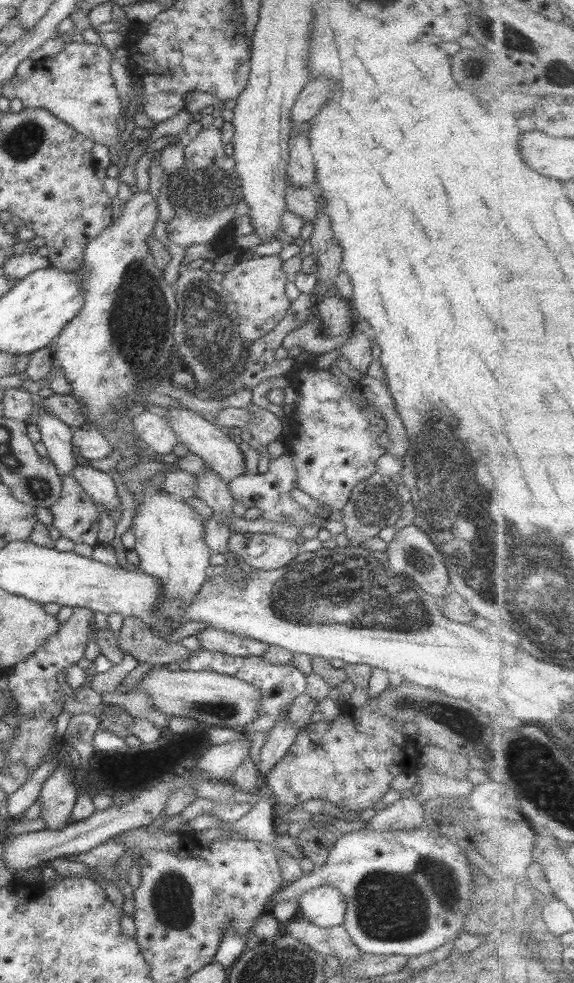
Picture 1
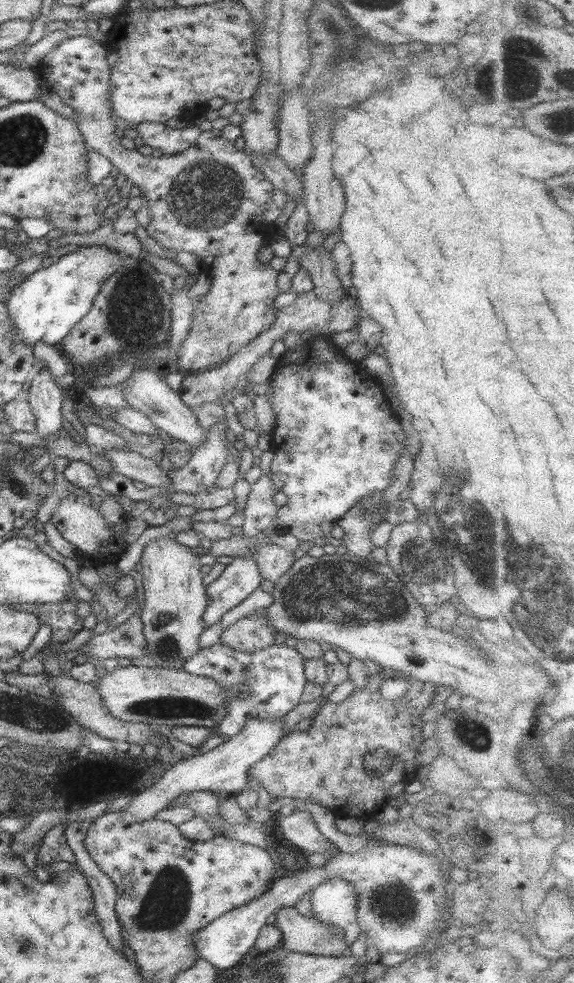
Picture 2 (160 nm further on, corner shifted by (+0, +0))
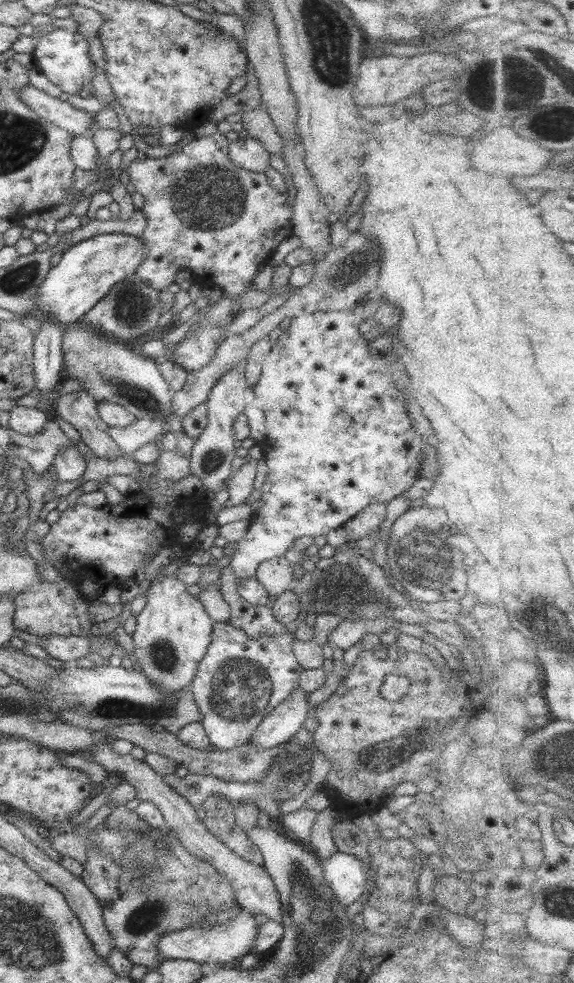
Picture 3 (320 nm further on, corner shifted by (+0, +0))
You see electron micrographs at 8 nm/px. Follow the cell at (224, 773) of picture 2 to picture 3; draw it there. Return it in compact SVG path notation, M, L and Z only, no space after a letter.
M299 686L285 700L279 703L256 726L249 737L248 745L275 747L286 743L300 728L302 728L310 704Z

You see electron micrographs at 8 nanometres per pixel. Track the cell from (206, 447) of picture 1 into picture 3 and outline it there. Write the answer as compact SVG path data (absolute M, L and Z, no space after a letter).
M78 322L63 326L63 329L62 370L65 370L68 377L77 380L95 402L113 402L125 408L135 419L157 421L170 415L168 423L175 428L180 425L179 419L171 411L171 394L158 371L158 361L135 354L131 345L101 336Z

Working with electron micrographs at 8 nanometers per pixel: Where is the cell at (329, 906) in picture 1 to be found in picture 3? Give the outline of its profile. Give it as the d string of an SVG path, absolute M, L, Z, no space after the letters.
M335 851L321 860L320 865L324 872L323 880L329 885L329 892L341 908L361 898L366 878L360 860L350 854Z

